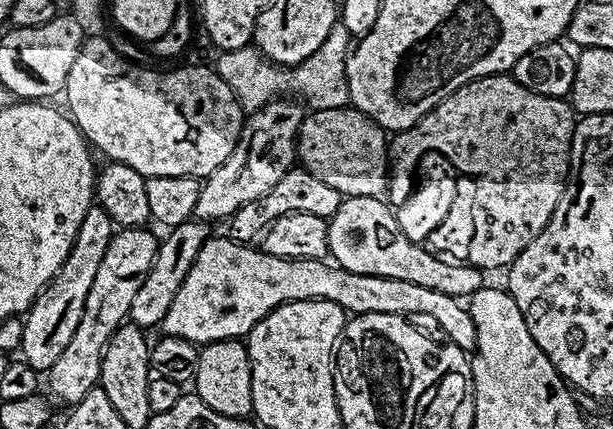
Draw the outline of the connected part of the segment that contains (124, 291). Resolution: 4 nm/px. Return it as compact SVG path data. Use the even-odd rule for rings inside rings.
M144 226L122 227L114 231L107 246L107 254L103 254L103 262L99 262L95 282L91 282L91 290L87 290L87 302L83 306L83 318L79 318L79 327L75 334L71 334L67 350L63 350L63 354L59 354L59 358L55 358L55 362L47 370L50 390L66 406L78 404L89 391L98 387L101 359L107 342L113 337L115 330L126 323L131 302L135 302L135 294L139 294L139 286L143 286L157 257L159 240L148 230Z

